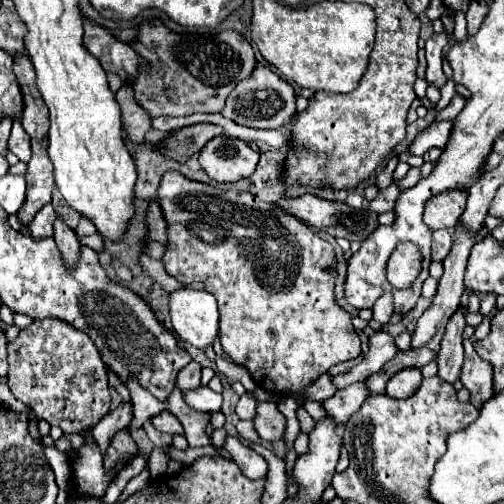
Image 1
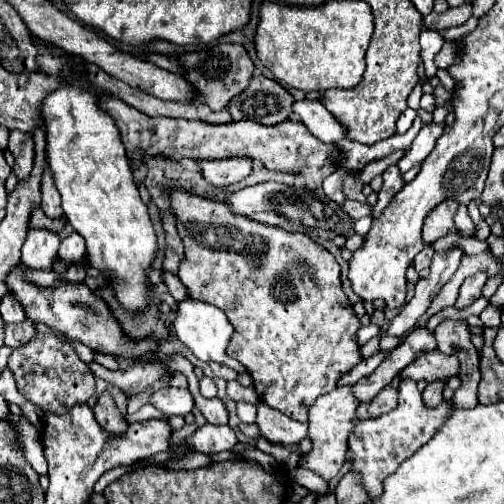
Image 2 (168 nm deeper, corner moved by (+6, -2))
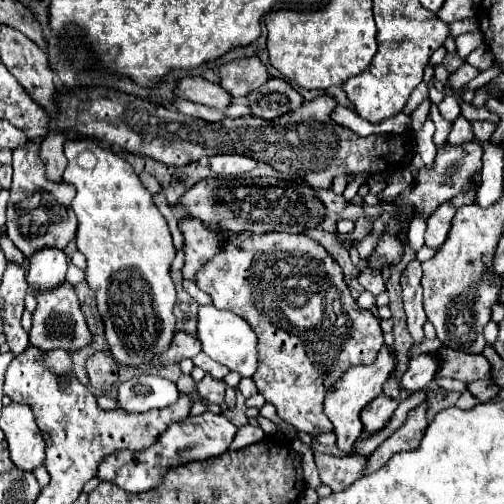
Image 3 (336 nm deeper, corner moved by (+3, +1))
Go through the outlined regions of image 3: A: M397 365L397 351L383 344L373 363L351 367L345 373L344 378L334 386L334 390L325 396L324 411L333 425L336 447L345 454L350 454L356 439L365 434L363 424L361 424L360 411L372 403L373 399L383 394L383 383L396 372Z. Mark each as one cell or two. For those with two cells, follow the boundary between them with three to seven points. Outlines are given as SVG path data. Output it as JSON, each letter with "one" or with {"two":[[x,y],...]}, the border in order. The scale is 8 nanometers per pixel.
{"A":"one"}

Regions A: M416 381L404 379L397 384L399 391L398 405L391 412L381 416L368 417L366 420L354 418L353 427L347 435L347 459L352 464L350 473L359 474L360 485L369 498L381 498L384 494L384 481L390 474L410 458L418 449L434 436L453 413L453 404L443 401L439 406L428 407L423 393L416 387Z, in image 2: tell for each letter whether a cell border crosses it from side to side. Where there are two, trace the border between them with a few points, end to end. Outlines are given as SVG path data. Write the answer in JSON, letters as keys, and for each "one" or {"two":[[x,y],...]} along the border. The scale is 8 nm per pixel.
{"A":"one"}

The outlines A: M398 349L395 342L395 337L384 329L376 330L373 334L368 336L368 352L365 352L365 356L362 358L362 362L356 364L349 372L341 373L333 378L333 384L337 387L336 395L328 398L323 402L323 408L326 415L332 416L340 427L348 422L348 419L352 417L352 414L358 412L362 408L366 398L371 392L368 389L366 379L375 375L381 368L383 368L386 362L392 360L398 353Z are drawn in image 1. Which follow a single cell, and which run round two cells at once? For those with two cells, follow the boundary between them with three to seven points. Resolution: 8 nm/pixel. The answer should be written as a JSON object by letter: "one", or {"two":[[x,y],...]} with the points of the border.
{"A":{"two":[[364,381],[353,382],[337,389]]}}

